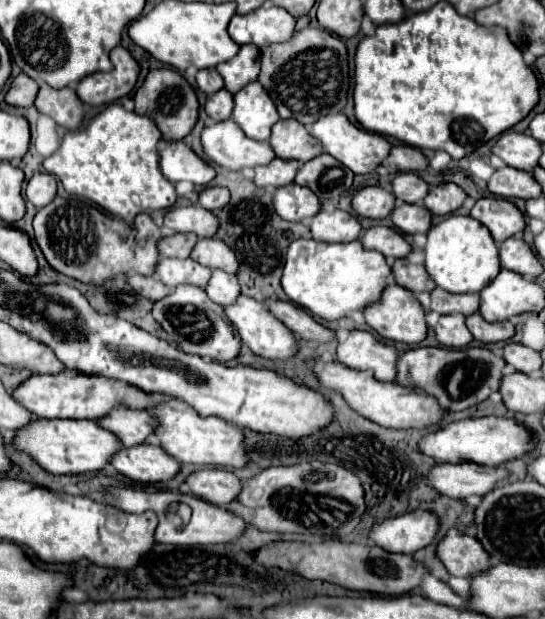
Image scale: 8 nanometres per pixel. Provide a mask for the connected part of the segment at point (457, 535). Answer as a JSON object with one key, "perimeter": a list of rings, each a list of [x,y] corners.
{"perimeter":[[[451,528],[437,546],[437,556],[445,564],[451,576],[473,578],[491,568],[489,554],[477,542],[477,538]]]}

